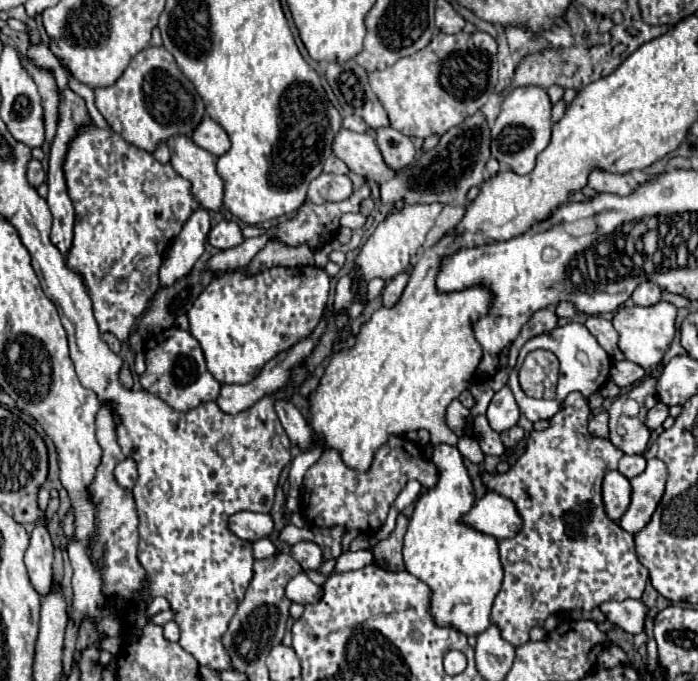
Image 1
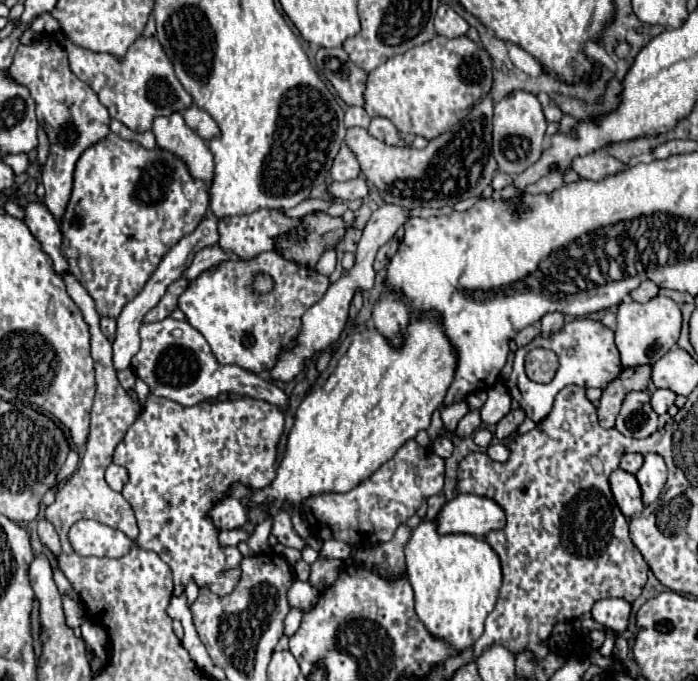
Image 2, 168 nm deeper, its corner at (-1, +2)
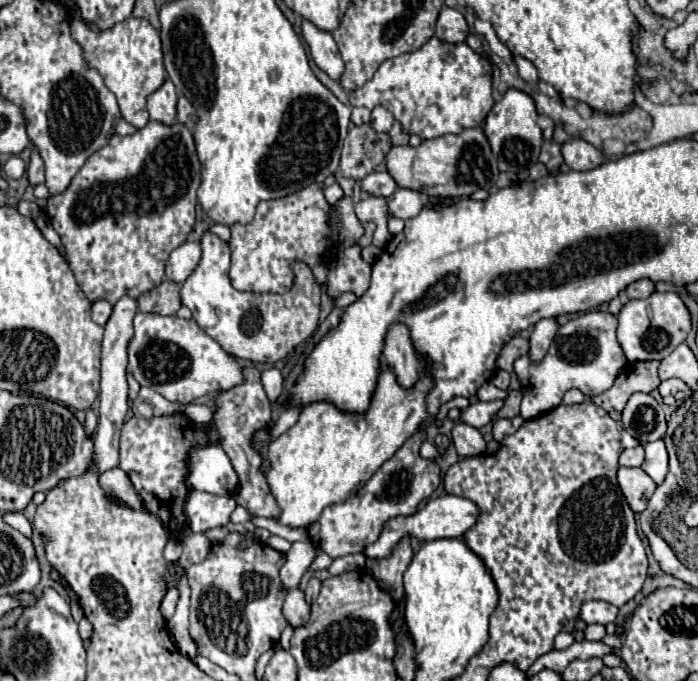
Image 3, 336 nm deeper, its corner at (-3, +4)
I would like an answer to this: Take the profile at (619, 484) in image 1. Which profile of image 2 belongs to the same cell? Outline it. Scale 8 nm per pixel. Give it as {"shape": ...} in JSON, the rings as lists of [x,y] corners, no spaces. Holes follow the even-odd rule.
{"shape":[[[616,469],[610,475],[610,487],[612,487],[614,499],[616,499],[618,507],[620,507],[620,511],[626,517],[634,517],[636,513],[640,513],[644,509],[642,489],[640,489],[640,485],[638,485],[638,481],[636,481],[636,477],[632,473]]]}

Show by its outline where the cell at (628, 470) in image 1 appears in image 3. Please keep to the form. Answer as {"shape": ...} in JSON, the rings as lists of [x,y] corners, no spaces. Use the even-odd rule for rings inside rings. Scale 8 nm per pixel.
{"shape":[[[632,447],[632,449],[624,449],[620,455],[620,465],[624,467],[640,467],[644,461],[644,447]]]}

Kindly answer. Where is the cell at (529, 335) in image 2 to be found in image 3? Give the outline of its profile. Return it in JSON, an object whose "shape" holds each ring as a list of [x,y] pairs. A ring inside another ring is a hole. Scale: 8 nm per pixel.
{"shape":[[[516,335],[516,337],[512,337],[512,339],[504,345],[504,349],[502,349],[500,357],[498,357],[496,367],[498,367],[498,369],[504,369],[504,371],[508,371],[508,373],[512,373],[512,363],[514,363],[514,359],[518,359],[518,357],[522,357],[522,355],[526,355],[526,353],[528,353],[528,339]]]}

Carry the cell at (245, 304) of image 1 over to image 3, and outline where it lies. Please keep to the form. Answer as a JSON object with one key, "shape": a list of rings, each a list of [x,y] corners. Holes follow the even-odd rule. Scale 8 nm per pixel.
{"shape":[[[212,233],[202,237],[202,259],[194,273],[182,283],[182,305],[192,311],[192,319],[232,357],[252,363],[276,363],[292,353],[300,343],[312,337],[318,327],[322,287],[314,279],[312,269],[294,259],[294,287],[282,295],[258,295],[236,291],[228,277],[230,249],[228,243]]]}

